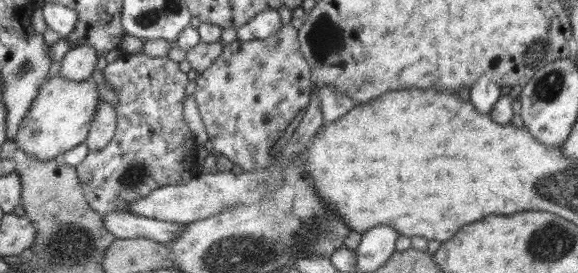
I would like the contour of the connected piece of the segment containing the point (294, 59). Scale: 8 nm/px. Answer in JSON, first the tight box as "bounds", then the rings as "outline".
{"bounds":[192,24,315,171],"outline":[[[282,24],[281,29],[278,32],[275,32],[274,35],[271,35],[268,39],[265,40],[255,40],[255,41],[242,41],[236,40],[233,43],[225,44],[224,49],[221,52],[221,55],[217,57],[215,61],[207,68],[204,72],[198,72],[195,79],[195,93],[192,95],[199,106],[199,113],[201,119],[203,120],[208,140],[212,145],[212,149],[216,155],[224,155],[232,161],[232,163],[237,163],[241,167],[242,171],[258,171],[259,169],[264,169],[264,167],[272,167],[275,160],[279,158],[279,154],[274,158],[271,156],[271,149],[273,145],[277,143],[277,140],[280,137],[285,135],[285,129],[293,121],[293,118],[309,105],[310,95],[315,91],[314,85],[312,84],[310,78],[310,67],[306,62],[306,59],[303,57],[303,54],[300,51],[299,41],[298,41],[298,30],[293,28],[289,24]]]}

